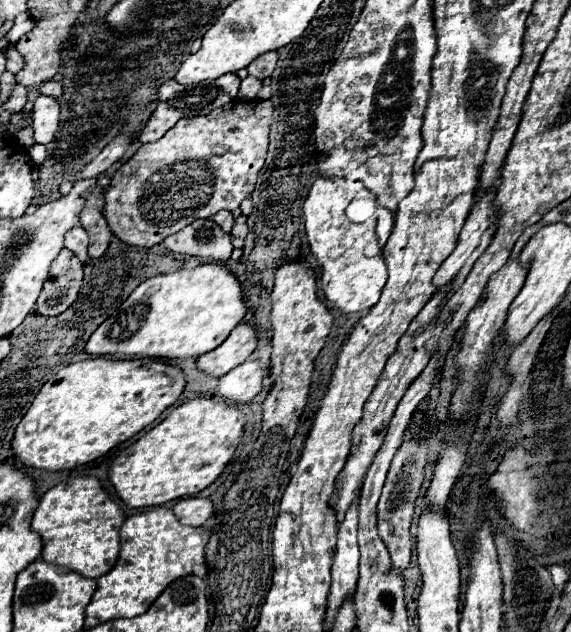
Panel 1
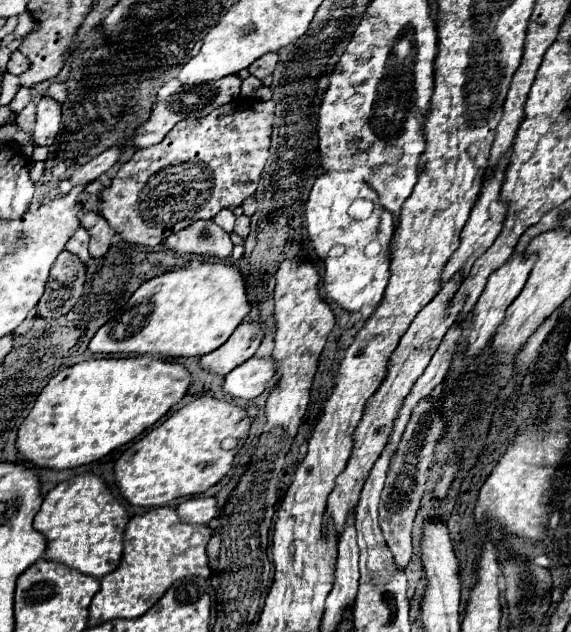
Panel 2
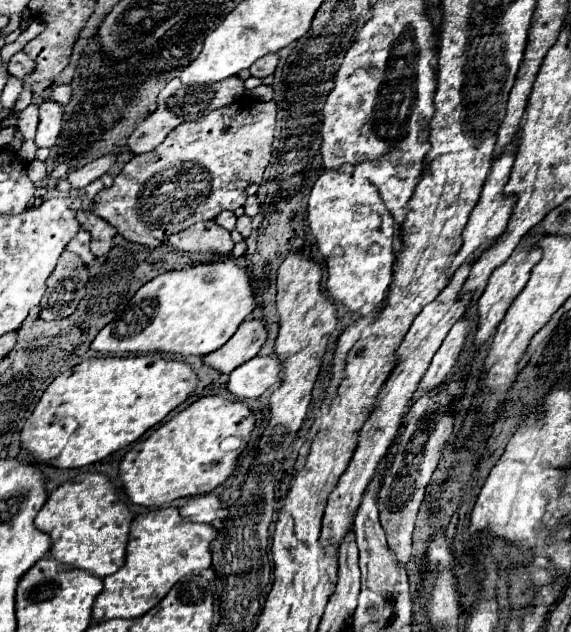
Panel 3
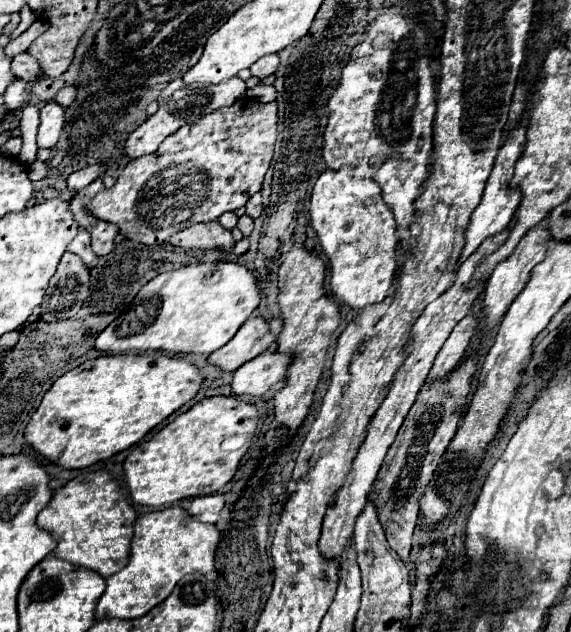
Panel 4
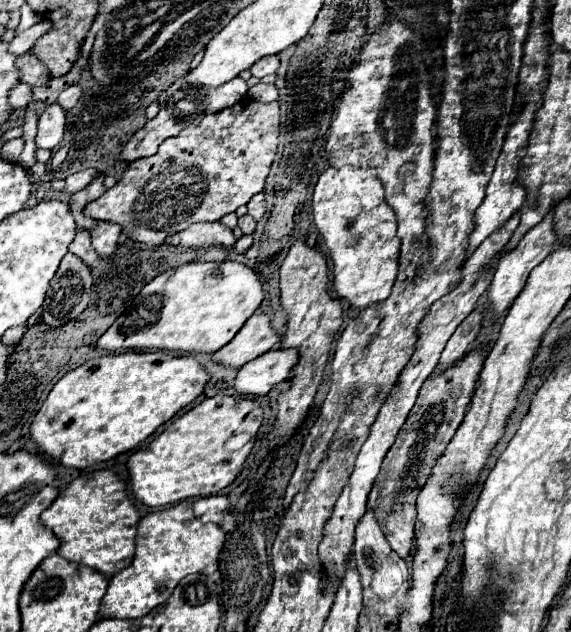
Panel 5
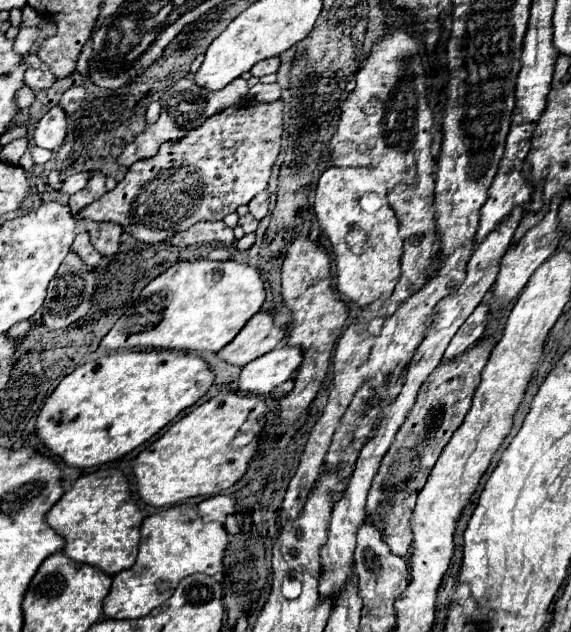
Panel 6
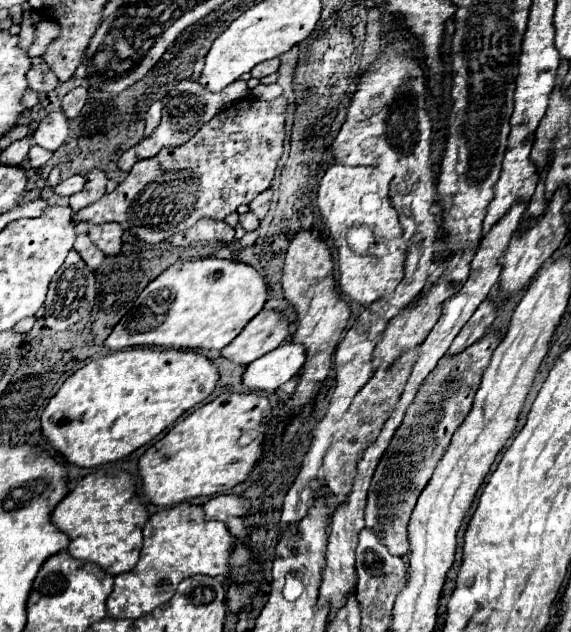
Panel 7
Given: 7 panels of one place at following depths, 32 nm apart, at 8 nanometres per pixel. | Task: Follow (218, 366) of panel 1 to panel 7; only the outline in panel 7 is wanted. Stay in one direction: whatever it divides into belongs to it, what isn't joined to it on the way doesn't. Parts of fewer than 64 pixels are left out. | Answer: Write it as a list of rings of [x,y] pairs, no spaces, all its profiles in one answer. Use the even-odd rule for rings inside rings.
[[[264,308],[226,348],[222,348],[220,356],[236,364],[250,364],[252,360],[278,348],[286,338],[288,322],[280,320],[280,314],[276,310]]]

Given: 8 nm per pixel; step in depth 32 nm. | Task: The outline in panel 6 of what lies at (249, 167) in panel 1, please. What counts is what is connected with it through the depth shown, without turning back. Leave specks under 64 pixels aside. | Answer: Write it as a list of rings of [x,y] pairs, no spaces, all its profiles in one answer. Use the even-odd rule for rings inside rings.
[[[244,98],[240,104],[210,116],[210,120],[204,120],[204,124],[198,128],[184,132],[180,140],[162,144],[156,156],[134,162],[128,168],[124,180],[118,182],[116,188],[106,192],[100,200],[88,204],[80,216],[94,222],[116,222],[124,228],[124,232],[146,244],[160,244],[172,238],[176,232],[188,230],[200,220],[222,220],[226,214],[236,212],[238,206],[248,204],[258,192],[266,188],[274,160],[280,152],[280,136],[282,100],[266,104]]]

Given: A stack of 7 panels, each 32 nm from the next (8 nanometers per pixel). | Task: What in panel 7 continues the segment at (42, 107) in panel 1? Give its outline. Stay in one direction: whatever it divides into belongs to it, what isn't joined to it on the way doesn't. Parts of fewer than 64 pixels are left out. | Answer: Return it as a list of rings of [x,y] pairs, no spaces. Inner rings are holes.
[[[62,110],[50,112],[34,130],[34,142],[50,152],[56,152],[68,138],[68,118]]]

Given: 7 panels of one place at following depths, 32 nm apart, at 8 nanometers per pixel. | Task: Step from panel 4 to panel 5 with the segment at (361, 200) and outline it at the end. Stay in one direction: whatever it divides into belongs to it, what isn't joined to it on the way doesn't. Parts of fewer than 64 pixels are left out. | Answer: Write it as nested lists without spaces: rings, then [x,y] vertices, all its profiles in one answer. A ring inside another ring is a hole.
[[[346,166],[322,172],[312,196],[312,216],[332,260],[332,284],[338,298],[356,308],[386,300],[398,274],[400,238],[396,236],[396,218],[384,202],[384,188],[376,178],[376,170]]]

